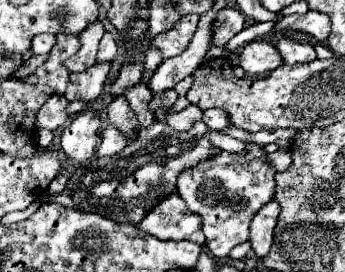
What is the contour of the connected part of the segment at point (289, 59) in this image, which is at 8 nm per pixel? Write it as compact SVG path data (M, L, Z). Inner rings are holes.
M290 38L278 40L276 48L280 50L284 64L306 64L306 62L312 62L316 58L316 52L310 44L300 44L300 42L294 42Z

